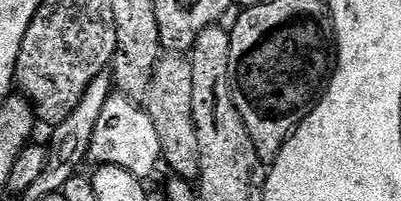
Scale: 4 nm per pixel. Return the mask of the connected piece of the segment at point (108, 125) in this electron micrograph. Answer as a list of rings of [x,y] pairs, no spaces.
[[[109,95],[108,101],[102,106],[98,126],[94,126],[94,138],[90,138],[88,160],[96,166],[118,166],[130,174],[148,178],[156,167],[161,167],[162,157],[158,130],[154,130],[154,122],[148,117],[147,111],[126,95]]]

